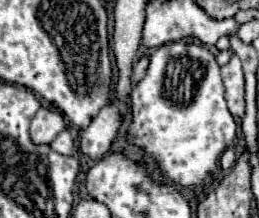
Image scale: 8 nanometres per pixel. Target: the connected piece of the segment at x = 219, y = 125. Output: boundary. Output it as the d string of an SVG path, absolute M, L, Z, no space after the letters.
M184 41L166 43L150 55L146 77L132 89L132 125L128 137L152 155L166 177L184 187L196 187L214 171L218 157L236 137L236 123L224 101L224 85L220 81L220 67L214 55L204 45L188 45Z

